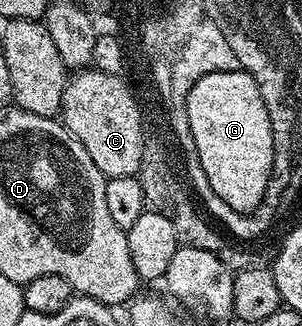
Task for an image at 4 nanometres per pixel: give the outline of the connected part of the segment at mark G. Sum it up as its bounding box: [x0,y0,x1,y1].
[187,68,272,214]

